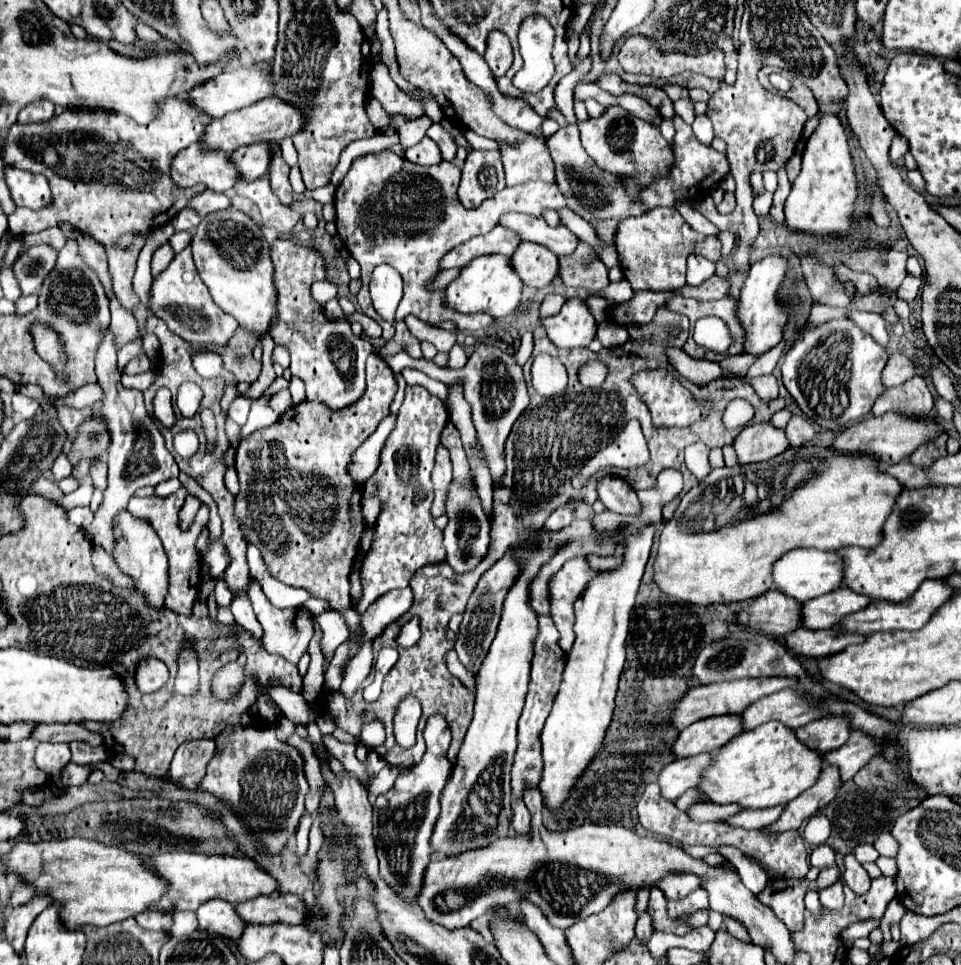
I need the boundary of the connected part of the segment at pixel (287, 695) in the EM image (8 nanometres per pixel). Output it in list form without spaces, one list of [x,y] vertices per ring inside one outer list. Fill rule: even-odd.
[[[275,687],[271,690],[270,696],[287,719],[307,726],[312,711],[301,693],[295,693],[285,687]]]

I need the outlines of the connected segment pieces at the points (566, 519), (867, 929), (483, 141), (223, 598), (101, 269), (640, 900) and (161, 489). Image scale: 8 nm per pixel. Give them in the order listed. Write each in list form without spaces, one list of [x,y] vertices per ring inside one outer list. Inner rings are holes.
[[[563,505],[563,507],[557,507],[557,511],[553,511],[553,515],[549,515],[549,519],[545,521],[545,529],[557,531],[557,529],[567,527],[571,521],[573,521],[573,507]]]
[[[863,921],[863,923],[853,923],[849,925],[843,933],[841,933],[841,939],[847,947],[851,947],[851,943],[859,937],[869,937],[869,933],[879,927],[879,921]]]
[[[469,129],[464,132],[464,137],[472,150],[500,150],[496,141],[477,135]]]
[[[219,577],[217,585],[215,585],[215,599],[217,599],[217,603],[219,603],[219,605],[229,605],[231,597],[233,597],[233,595],[231,595],[231,591],[227,589],[225,579],[223,579],[223,577]]]
[[[79,233],[77,241],[79,241],[81,257],[85,259],[85,263],[87,263],[91,269],[93,269],[93,267],[97,269],[97,275],[99,275],[101,283],[105,285],[107,295],[111,295],[113,289],[111,289],[111,279],[109,279],[109,275],[107,275],[107,255],[105,255],[105,247],[101,247],[91,235],[83,235],[83,233]]]
[[[645,885],[645,887],[641,887],[640,892],[638,892],[637,894],[636,913],[638,917],[648,907],[650,891],[651,891],[651,887],[649,887],[649,885]]]
[[[169,479],[169,481],[165,481],[165,483],[159,483],[159,485],[157,485],[155,495],[165,497],[165,495],[175,493],[175,491],[177,491],[177,489],[181,489],[181,487],[183,487],[183,485],[181,485],[181,481],[179,481],[179,479]]]

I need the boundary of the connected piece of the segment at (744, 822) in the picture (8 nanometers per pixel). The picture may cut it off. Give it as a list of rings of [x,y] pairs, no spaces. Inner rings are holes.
[[[785,805],[767,807],[767,809],[743,809],[735,817],[729,817],[727,823],[733,827],[743,827],[743,829],[761,829],[761,827],[767,827],[773,821],[777,821],[781,817],[783,809],[785,809]]]

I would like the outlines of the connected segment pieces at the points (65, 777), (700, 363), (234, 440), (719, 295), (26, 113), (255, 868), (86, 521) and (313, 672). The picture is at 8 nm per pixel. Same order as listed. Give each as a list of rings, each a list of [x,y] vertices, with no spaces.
[[[67,763],[67,767],[63,767],[63,771],[61,771],[61,785],[63,785],[63,789],[75,787],[75,785],[83,785],[87,781],[89,771],[91,771],[89,765],[79,767],[75,763]]]
[[[669,347],[667,357],[669,357],[669,363],[679,371],[679,375],[691,379],[695,385],[705,385],[705,383],[721,377],[721,365],[715,361],[693,359],[677,347]]]
[[[227,419],[227,423],[225,423],[225,433],[227,433],[227,437],[229,437],[231,447],[235,449],[235,447],[239,445],[239,433],[241,433],[241,427],[239,427],[235,421]]]
[[[717,273],[713,277],[709,277],[703,285],[699,287],[689,287],[685,285],[683,289],[675,291],[677,295],[683,295],[683,297],[693,297],[697,301],[717,301],[717,299],[723,299],[727,297],[731,289],[731,279],[729,277],[719,277]]]
[[[33,101],[19,113],[19,123],[41,123],[55,115],[55,105],[49,101]]]
[[[173,851],[155,855],[149,859],[149,865],[159,877],[169,883],[167,893],[155,905],[157,911],[173,913],[177,909],[195,911],[201,903],[209,899],[223,899],[229,903],[243,903],[259,895],[279,895],[281,885],[265,869],[261,869],[251,857],[233,857],[233,855],[203,855],[203,853],[185,853]]]
[[[71,509],[67,511],[67,515],[69,515],[69,521],[77,523],[79,527],[89,527],[93,521],[93,513],[89,509]]]
[[[315,621],[315,637],[309,643],[311,663],[309,663],[307,675],[303,677],[303,685],[305,685],[303,695],[309,699],[309,703],[315,703],[317,697],[321,695],[321,689],[323,689],[323,673],[325,673],[325,667],[323,667],[323,653],[321,653],[321,637],[323,637],[321,627]]]

